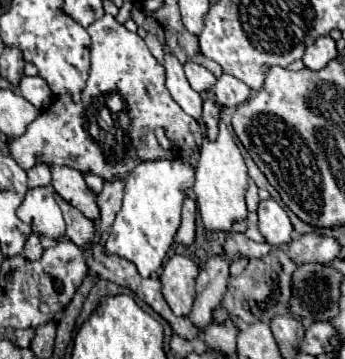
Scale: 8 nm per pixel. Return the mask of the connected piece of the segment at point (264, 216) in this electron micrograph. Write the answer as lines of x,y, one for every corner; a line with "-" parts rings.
274,198
260,200
258,206
258,228
268,244
284,244
292,240
292,224
282,204

